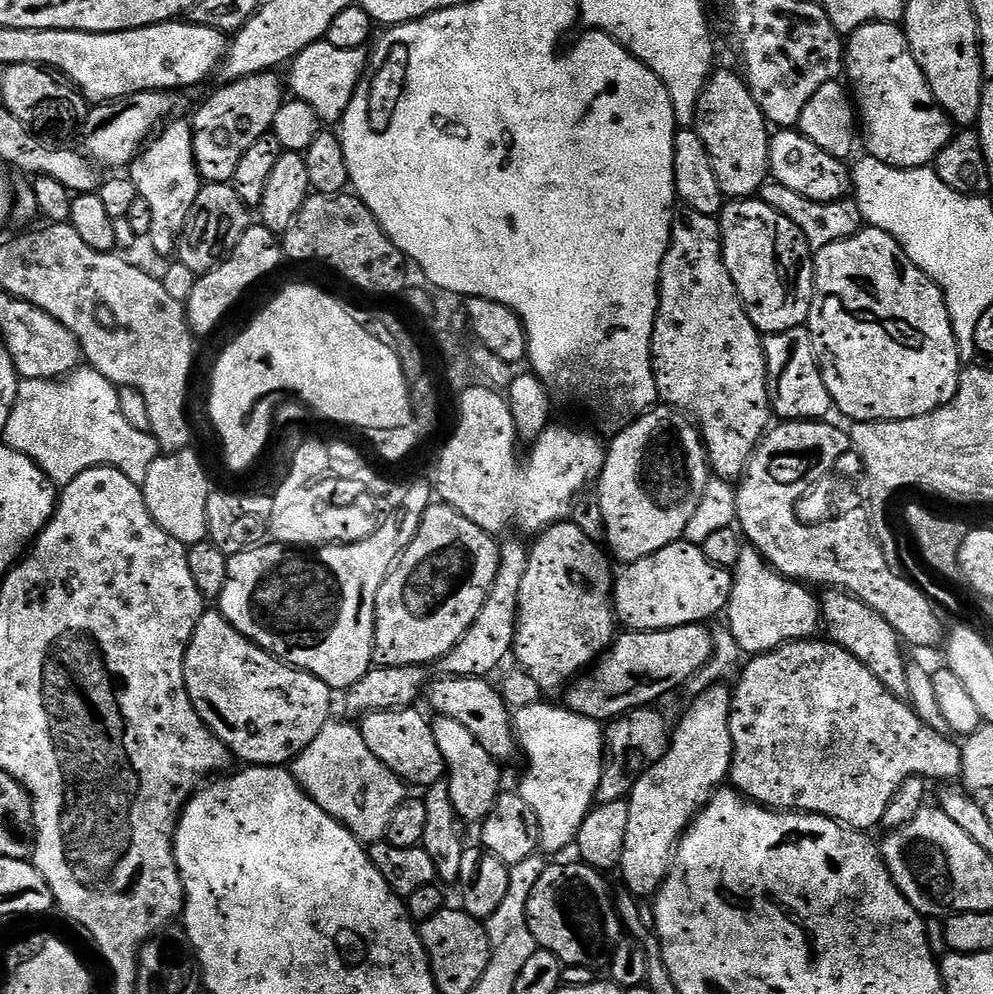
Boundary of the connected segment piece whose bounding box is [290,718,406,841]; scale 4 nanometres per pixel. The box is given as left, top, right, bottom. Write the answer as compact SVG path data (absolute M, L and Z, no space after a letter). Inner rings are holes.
M329 719L318 738L296 755L290 765L292 777L309 798L326 810L326 814L345 824L359 840L364 836L377 836L383 841L393 827L392 819L404 800L406 785L394 770L370 754L370 746L366 746L366 738L362 738L355 723L343 724L336 719Z

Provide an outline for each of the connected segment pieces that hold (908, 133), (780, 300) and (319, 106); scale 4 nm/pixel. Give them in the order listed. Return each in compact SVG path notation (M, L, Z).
M875 20L854 30L846 40L844 72L858 109L867 155L892 168L926 168L951 142L952 119L934 98L900 24Z
M759 198L729 199L718 217L724 265L734 282L750 322L761 334L801 327L812 305L814 252L790 218Z
M325 38L317 44L306 46L306 50L291 60L286 84L291 95L306 102L306 106L310 106L325 125L336 126L343 120L356 88L360 85L360 79L368 71L369 59L369 53L364 48L342 50Z

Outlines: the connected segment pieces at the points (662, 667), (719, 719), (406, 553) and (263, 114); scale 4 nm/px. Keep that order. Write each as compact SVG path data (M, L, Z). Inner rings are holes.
M687 624L657 632L628 630L617 635L612 647L596 661L591 671L567 685L568 711L597 722L611 722L633 708L655 705L655 700L682 687L707 664L709 667L714 645L712 632L706 629L704 624Z
M716 682L713 688L708 688L688 709L684 712L684 717L680 720L680 725L675 725L674 731L670 736L670 743L667 752L664 753L664 757L656 761L655 764L643 769L635 777L632 791L628 793L626 799L628 801L628 809L630 810L630 822L626 825L626 846L622 846L622 858L620 859L620 867L618 869L619 875L624 875L624 885L623 887L627 889L628 892L632 893L637 898L643 898L643 896L651 897L653 894L660 891L664 887L665 880L668 879L668 874L670 869L674 864L674 853L677 844L680 843L680 837L692 827L693 820L708 807L710 801L717 795L716 787L720 783L727 781L729 779L730 773L732 771L732 739L730 738L730 714L732 713L732 693L733 689L728 688L724 685L724 682Z
M443 502L429 504L426 514L420 517L415 528L416 533L410 536L406 547L401 551L400 559L397 560L395 568L386 578L386 582L382 582L382 590L378 590L376 629L374 630L374 646L372 647L372 662L377 668L415 668L429 666L428 664L432 663L435 665L443 660L446 654L450 654L450 650L454 650L454 646L458 646L462 634L466 634L466 630L470 630L474 618L478 618L478 610L482 610L482 606L494 586L494 578L500 569L500 544L497 541L492 541L495 540L493 533L482 530L482 526L474 526L474 522L470 522L470 518L462 518L462 514L458 514L458 510L454 510L449 504Z
M275 71L259 72L253 76L247 76L241 80L233 80L225 83L200 109L196 117L191 117L192 137L194 138L194 162L200 171L201 181L210 184L226 184L234 178L234 170L238 170L238 162L242 162L242 154L258 142L258 138L269 135L274 122L274 114L284 104L286 99L286 84L280 80Z

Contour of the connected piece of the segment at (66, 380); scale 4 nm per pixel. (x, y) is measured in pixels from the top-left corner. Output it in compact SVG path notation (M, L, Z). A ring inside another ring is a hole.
M91 366L77 367L75 372L69 372L59 380L21 379L16 386L16 401L2 440L8 447L26 454L26 458L33 460L57 486L68 484L91 468L117 468L130 478L130 482L142 486L146 482L146 474L150 474L150 466L162 452L151 431L134 430L134 426L126 422L117 385L110 383Z

